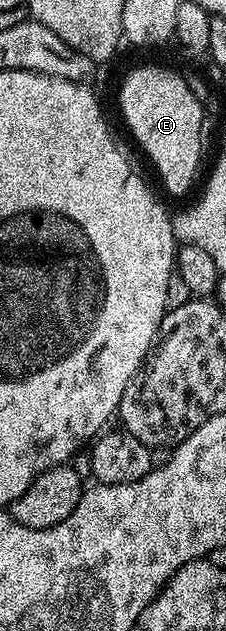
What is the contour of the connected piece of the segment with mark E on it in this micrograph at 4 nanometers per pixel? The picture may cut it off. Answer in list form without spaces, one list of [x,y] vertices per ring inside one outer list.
[[[150,63],[134,67],[122,79],[122,88],[118,91],[118,107],[122,110],[122,119],[131,137],[150,158],[167,193],[188,194],[198,175],[198,166],[202,163],[204,104],[192,97],[192,89],[188,89],[186,84],[186,75],[177,75],[166,67],[153,67]]]

